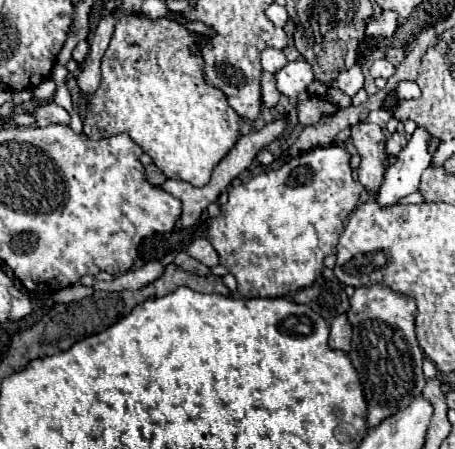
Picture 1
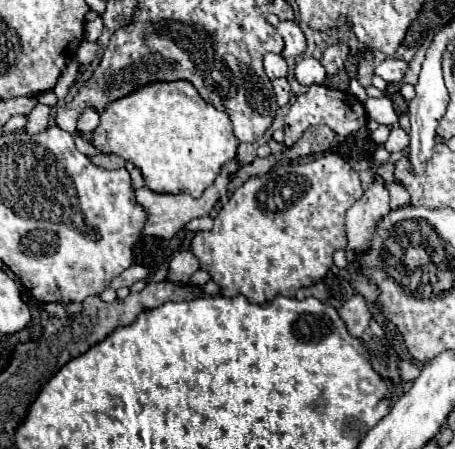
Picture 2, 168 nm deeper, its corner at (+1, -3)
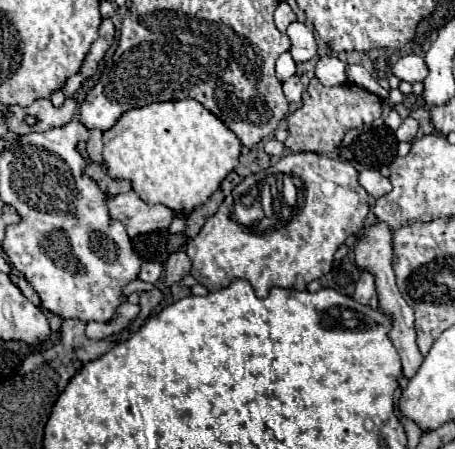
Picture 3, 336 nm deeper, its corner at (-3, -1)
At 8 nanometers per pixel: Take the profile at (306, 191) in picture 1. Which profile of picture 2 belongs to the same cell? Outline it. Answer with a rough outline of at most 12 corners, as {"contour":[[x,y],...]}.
{"contour":[[334,153],[232,193],[190,251],[224,297],[294,297],[346,247],[364,193]]}

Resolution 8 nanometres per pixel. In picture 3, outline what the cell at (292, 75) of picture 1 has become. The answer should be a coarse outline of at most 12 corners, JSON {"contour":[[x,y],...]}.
{"contour":[[320,57],[316,79],[322,85],[346,83],[346,63]]}

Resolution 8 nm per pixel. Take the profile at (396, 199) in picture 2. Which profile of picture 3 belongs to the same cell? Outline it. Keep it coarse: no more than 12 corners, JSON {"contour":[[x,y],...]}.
{"contour":[[362,171],[360,185],[382,197],[392,191],[390,179],[378,171]]}

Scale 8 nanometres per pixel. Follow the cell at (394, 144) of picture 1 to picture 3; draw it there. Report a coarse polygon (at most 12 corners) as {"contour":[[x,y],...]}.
{"contour":[[408,117],[396,129],[396,139],[412,143],[418,123]]}

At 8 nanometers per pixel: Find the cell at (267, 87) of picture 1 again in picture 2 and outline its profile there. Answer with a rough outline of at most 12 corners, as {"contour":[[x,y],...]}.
{"contour":[[274,79],[272,87],[278,105],[290,101],[290,85],[286,79]]}

